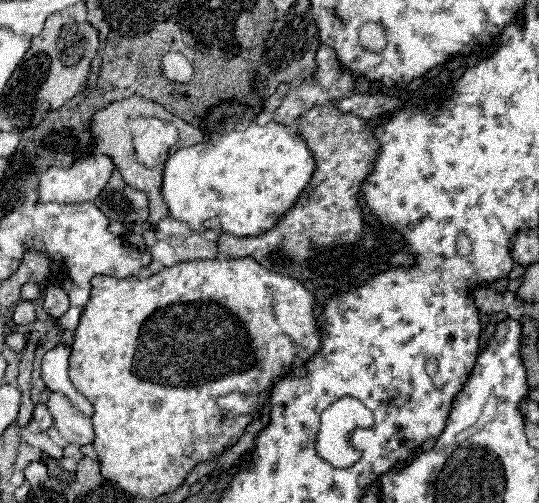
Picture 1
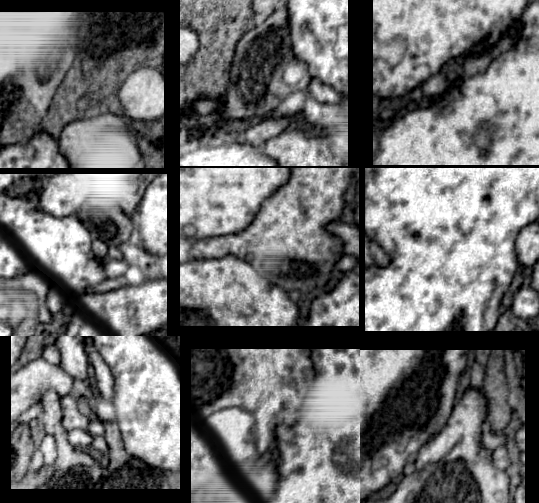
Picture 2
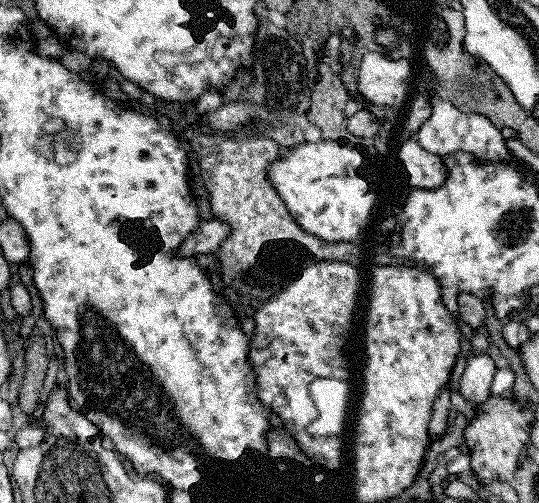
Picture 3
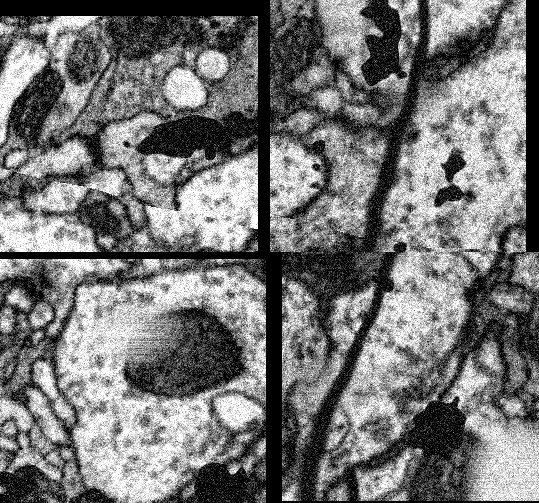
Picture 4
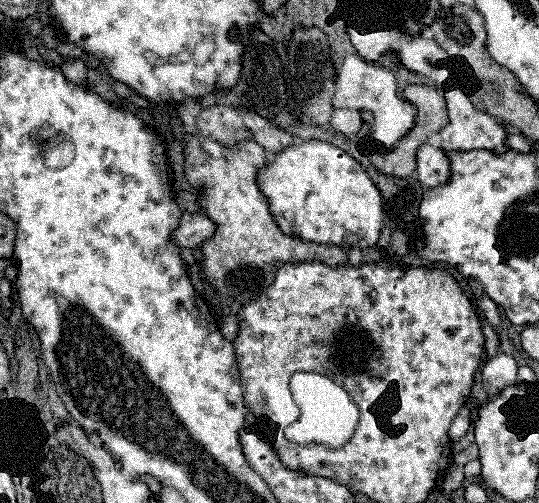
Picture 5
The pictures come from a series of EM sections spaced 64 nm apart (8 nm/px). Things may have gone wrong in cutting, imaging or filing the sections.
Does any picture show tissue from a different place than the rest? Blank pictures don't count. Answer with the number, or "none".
none

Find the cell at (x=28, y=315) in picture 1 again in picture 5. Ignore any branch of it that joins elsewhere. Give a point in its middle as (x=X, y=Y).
(x=538, y=341)

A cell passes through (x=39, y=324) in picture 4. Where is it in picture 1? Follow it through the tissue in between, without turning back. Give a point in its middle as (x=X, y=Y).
(x=55, y=303)

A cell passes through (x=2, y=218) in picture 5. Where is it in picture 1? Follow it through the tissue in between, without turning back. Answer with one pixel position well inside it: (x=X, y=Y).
(x=527, y=247)

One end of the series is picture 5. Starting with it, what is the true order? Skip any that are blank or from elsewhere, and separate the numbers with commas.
5, 3, 2, 4, 1

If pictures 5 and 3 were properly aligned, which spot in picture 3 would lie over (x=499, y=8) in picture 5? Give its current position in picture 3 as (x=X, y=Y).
(x=475, y=5)

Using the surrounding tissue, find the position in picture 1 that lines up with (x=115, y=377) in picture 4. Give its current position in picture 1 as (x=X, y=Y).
(x=126, y=370)

